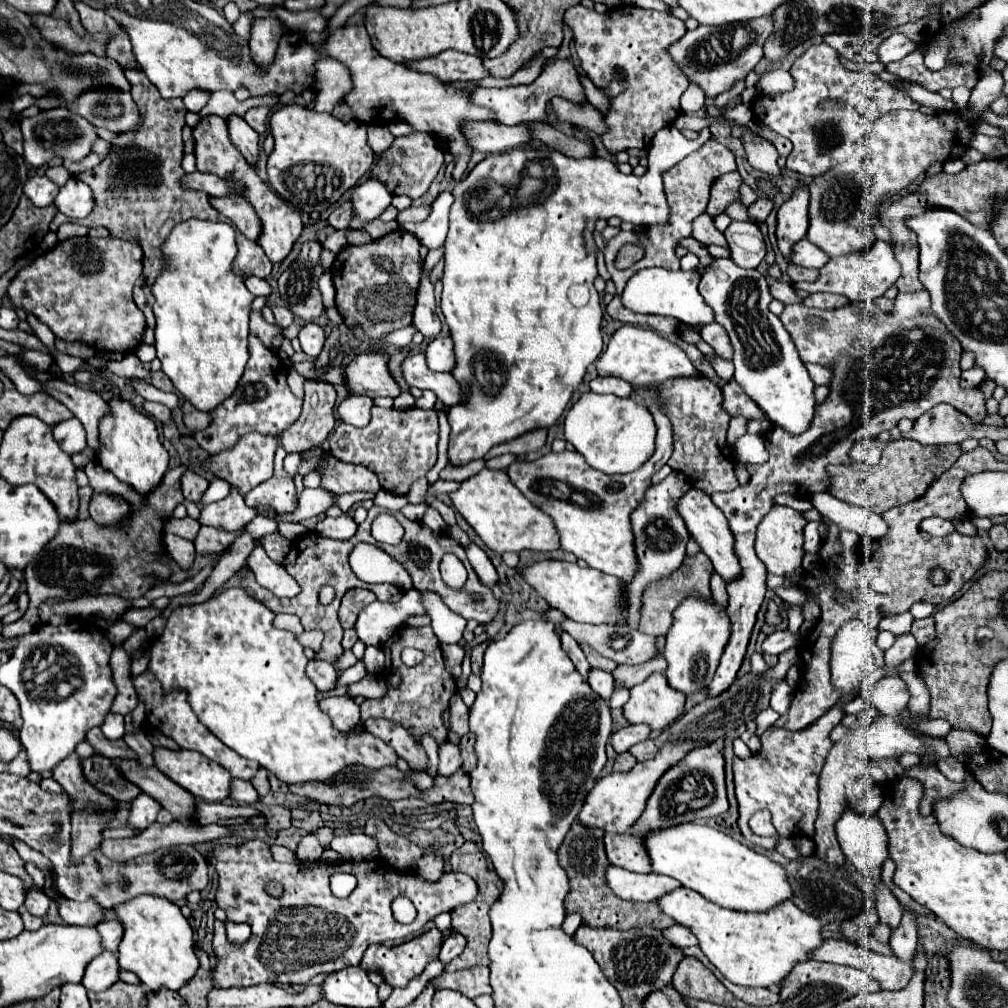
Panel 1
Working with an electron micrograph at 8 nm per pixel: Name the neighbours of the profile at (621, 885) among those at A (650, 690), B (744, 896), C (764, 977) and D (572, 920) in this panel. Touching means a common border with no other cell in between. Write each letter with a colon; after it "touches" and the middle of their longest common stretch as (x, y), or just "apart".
A: apart
B: touches (669, 876)
C: touches (668, 893)
D: apart

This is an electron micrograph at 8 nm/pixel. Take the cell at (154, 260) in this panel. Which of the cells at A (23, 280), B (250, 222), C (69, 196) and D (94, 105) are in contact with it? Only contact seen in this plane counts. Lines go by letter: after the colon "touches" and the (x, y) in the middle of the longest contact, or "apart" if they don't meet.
A: touches (140, 274)
B: touches (215, 209)
C: touches (93, 199)
D: touches (138, 113)

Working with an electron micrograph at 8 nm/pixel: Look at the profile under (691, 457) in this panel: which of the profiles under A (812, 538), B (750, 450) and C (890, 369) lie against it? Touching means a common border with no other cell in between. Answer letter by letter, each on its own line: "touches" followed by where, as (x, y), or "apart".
A: apart
B: touches (734, 454)
C: touches (724, 491)

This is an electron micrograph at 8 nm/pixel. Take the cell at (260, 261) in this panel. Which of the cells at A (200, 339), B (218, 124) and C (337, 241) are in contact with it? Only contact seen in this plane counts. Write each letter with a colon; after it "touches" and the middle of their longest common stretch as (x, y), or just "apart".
A: touches (235, 257)
B: touches (265, 253)
C: apart

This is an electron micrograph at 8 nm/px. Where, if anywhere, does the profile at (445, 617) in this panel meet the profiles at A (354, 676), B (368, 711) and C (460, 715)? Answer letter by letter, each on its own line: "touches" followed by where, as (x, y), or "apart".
A: apart
B: touches (435, 635)
C: apart

